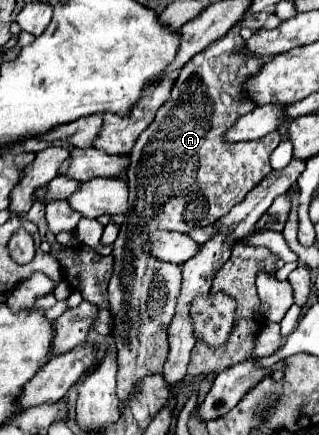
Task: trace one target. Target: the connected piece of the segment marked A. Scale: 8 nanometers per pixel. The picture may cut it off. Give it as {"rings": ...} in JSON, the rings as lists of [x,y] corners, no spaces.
{"rings":[[[233,26],[223,38],[207,46],[195,58],[191,58],[171,92],[171,98],[159,108],[153,124],[141,134],[139,142],[131,152],[131,166],[127,170],[129,184],[129,212],[125,214],[125,222],[119,230],[117,240],[113,242],[113,258],[115,270],[109,280],[109,312],[113,320],[111,336],[117,346],[117,394],[119,394],[119,410],[127,404],[127,398],[135,394],[137,384],[143,376],[163,374],[163,362],[169,354],[167,330],[175,316],[177,298],[181,292],[181,268],[163,260],[153,258],[147,250],[147,234],[151,230],[171,230],[171,232],[189,232],[191,228],[215,224],[223,214],[243,202],[247,192],[261,182],[269,172],[269,156],[281,142],[279,132],[269,132],[259,140],[245,142],[227,142],[225,134],[247,112],[255,110],[255,102],[243,92],[245,80],[253,78],[261,66],[267,62],[263,56],[249,56],[245,50],[245,40],[239,36],[241,26]]]}

